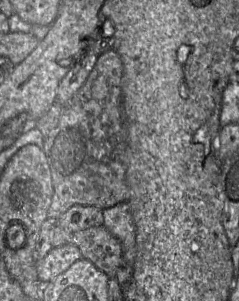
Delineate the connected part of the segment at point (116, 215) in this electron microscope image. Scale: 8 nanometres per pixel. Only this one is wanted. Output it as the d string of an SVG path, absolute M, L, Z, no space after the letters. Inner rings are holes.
M127 202L118 203L103 209L103 225L116 237L123 248L123 264L115 275L116 281L122 285L129 279L135 257L135 226Z

